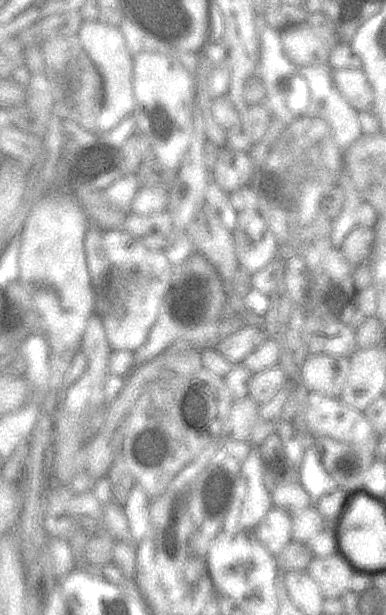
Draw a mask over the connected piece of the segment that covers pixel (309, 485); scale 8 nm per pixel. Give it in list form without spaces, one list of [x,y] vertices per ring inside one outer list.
[[[307,447],[299,467],[298,480],[315,504],[325,494],[341,488],[334,478],[324,469],[319,453],[313,447]]]

